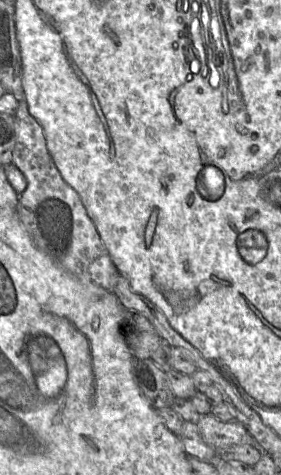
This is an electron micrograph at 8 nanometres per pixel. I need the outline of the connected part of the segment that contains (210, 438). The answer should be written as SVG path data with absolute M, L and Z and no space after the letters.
M208 414L200 415L196 424L204 441L214 448L234 444L250 444L256 446L253 436L238 421L224 422Z

